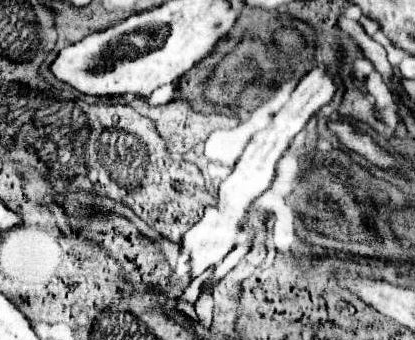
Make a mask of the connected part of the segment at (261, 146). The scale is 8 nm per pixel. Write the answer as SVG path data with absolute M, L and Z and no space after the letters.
M312 68L298 82L290 100L280 108L280 112L272 118L272 122L264 130L256 132L250 138L242 158L234 166L232 174L220 184L218 204L206 208L204 216L182 238L182 250L180 252L188 252L188 256L190 256L190 278L192 280L196 276L200 276L202 272L206 272L208 268L216 266L234 248L234 240L240 234L240 222L242 222L246 210L252 206L252 202L264 190L270 188L278 160L288 150L294 136L306 126L306 122L320 110L320 106L328 104L330 98L334 96L334 92L336 92L334 78L336 78L336 74L326 70L326 68Z

